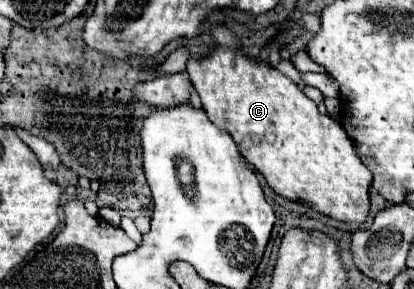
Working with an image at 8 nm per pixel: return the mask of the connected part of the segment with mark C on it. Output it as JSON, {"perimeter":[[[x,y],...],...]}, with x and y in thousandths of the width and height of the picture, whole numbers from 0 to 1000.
{"perimeter":[[[524,90],[514,104],[524,138],[524,173],[490,208],[461,208],[452,221],[452,256],[486,332],[490,381],[510,408],[519,436],[548,450],[572,498],[582,540],[616,574],[626,602],[645,623],[650,651],[688,692],[713,692],[746,706],[761,734],[800,747],[824,768],[862,768],[877,775],[891,740],[891,644],[901,602],[872,561],[857,526],[857,505],[829,436],[775,394],[766,360],[732,325],[722,298],[713,298],[693,263],[669,249],[640,215],[606,215],[577,173],[577,138],[543,90]]]}

